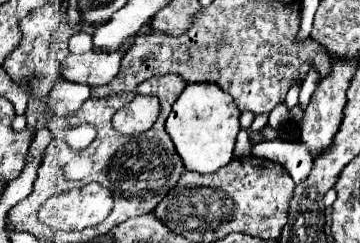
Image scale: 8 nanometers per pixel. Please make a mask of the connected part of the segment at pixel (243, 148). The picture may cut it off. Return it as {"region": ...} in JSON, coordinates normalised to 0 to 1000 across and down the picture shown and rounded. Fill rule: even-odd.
{"region":[[[667,531],[650,609],[650,638],[656,646],[669,646],[672,638],[692,642],[697,634],[700,605],[686,539]]]}

